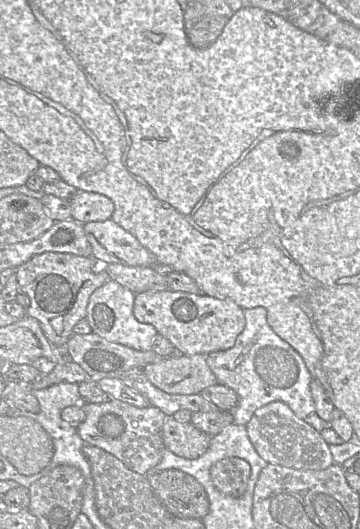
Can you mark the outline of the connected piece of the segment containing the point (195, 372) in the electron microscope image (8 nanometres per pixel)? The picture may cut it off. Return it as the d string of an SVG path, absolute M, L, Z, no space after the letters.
M174 353L157 363L148 364L143 372L154 386L169 394L198 394L218 383L202 354Z

